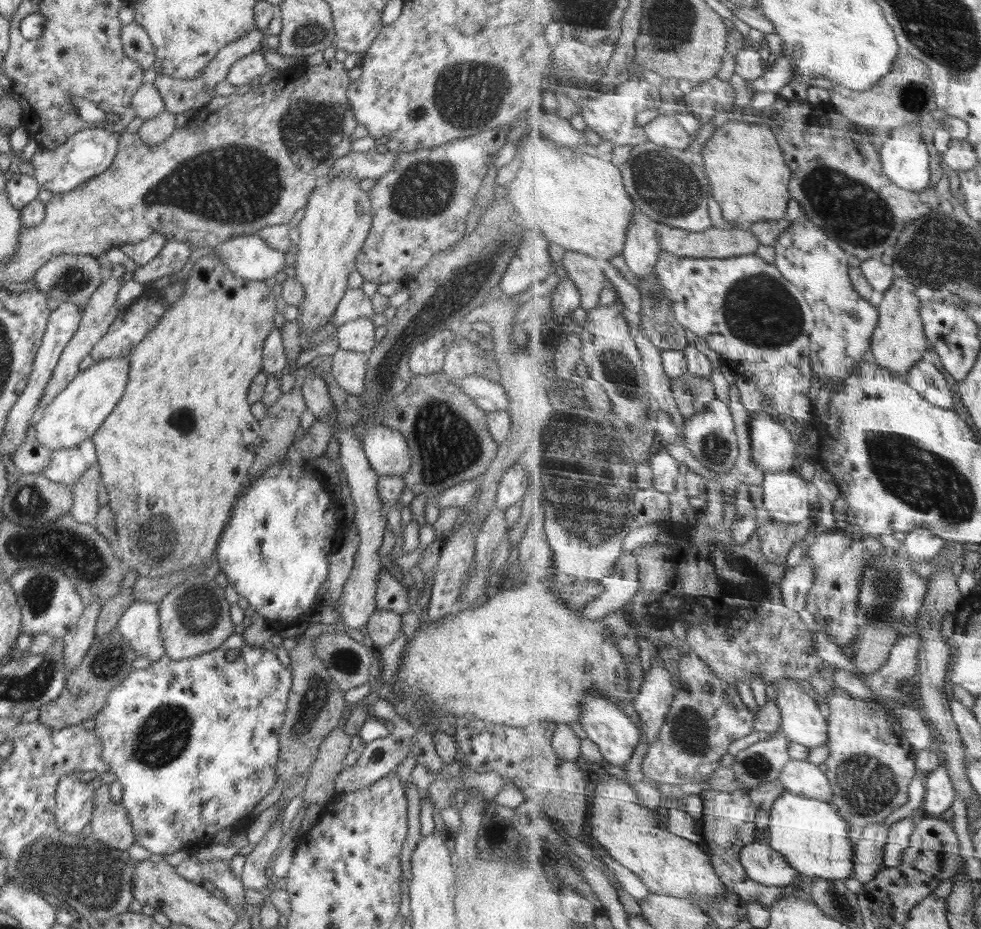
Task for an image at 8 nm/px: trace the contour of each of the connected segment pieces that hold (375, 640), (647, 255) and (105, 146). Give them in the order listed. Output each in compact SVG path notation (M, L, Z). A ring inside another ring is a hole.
M376 609L366 625L367 640L376 648L391 644L401 631L401 616L390 610Z
M637 208L635 223L632 224L627 246L623 252L633 274L642 278L654 274L662 250L655 222L645 216L645 211Z
M92 126L72 134L66 143L57 146L54 151L39 146L30 161L35 168L34 180L53 195L70 192L76 186L80 186L80 183L90 180L110 166L118 151L120 136L120 133Z

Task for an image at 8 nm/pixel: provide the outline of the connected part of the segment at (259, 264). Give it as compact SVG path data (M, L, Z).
M257 234L232 237L215 248L220 262L244 280L265 281L277 272L288 271L286 253L274 250Z

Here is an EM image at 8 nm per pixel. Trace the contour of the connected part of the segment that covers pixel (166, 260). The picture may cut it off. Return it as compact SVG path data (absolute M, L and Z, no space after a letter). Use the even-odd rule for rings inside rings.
M184 239L184 241L170 240L164 244L164 248L160 250L160 254L156 258L148 261L144 266L136 268L132 279L146 285L162 276L180 272L188 262L192 251L188 239Z

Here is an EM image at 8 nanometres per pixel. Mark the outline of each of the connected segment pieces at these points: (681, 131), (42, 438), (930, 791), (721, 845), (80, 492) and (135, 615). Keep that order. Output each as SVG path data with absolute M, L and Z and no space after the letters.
M663 116L652 120L645 126L649 141L662 146L689 150L694 138L675 116Z
M114 357L106 360L94 361L66 385L66 388L48 403L34 419L33 438L51 451L75 447L80 442L91 439L100 424L110 416L113 408L124 396L128 382L128 364L126 357Z
M945 764L927 774L925 786L924 803L929 816L940 817L956 802L956 788Z
M706 790L702 792L702 798L705 805L702 829L705 840L710 844L710 854L716 871L720 873L720 877L728 885L729 890L734 890L745 900L758 900L771 910L774 903L783 898L784 887L756 882L740 862L740 854L744 847L756 842L759 810L758 806L752 802L752 796L738 791Z
M90 468L82 474L78 482L72 488L71 515L80 523L95 524L95 518L99 507L97 489L101 484L99 469Z
M134 601L118 620L116 629L132 652L155 661L165 655L160 625L159 605Z

